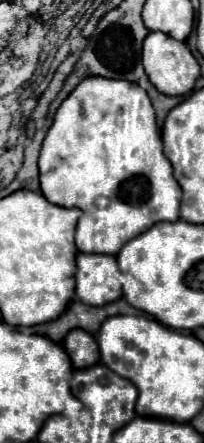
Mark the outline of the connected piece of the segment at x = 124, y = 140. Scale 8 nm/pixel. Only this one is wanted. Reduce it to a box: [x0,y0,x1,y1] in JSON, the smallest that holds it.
[40,77,182,255]

